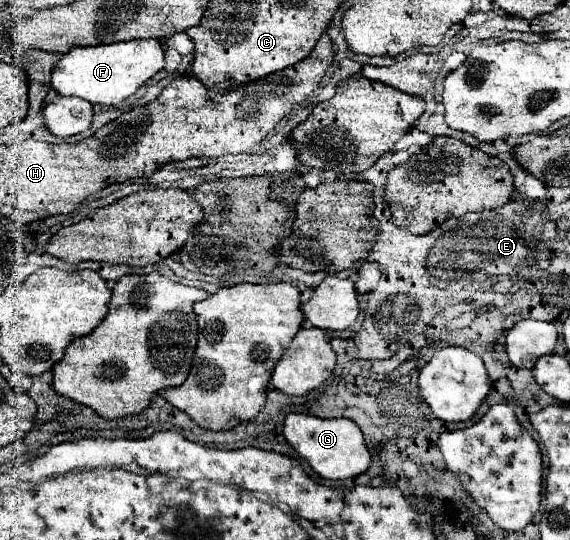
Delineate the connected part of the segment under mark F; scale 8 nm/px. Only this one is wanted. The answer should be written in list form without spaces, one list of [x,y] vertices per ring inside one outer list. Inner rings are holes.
[[[133,39],[127,43],[111,43],[97,47],[77,47],[63,55],[53,69],[51,85],[59,95],[81,97],[99,105],[119,105],[131,97],[149,77],[165,67],[165,55],[159,39]]]

